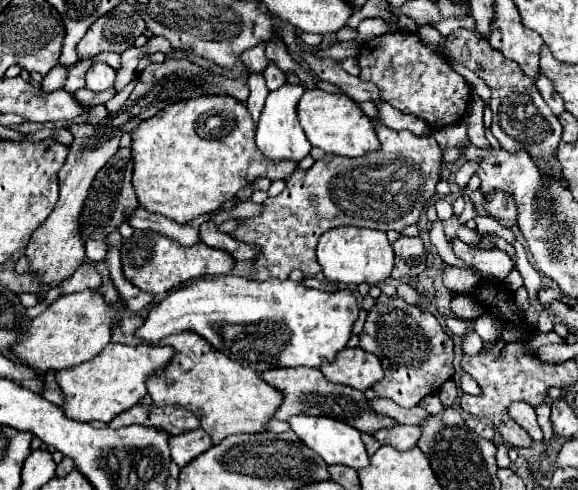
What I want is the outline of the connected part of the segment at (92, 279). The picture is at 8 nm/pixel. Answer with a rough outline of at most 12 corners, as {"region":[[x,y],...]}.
{"region":[[80,266],[60,284],[60,294],[82,292],[102,282],[92,266]]}

